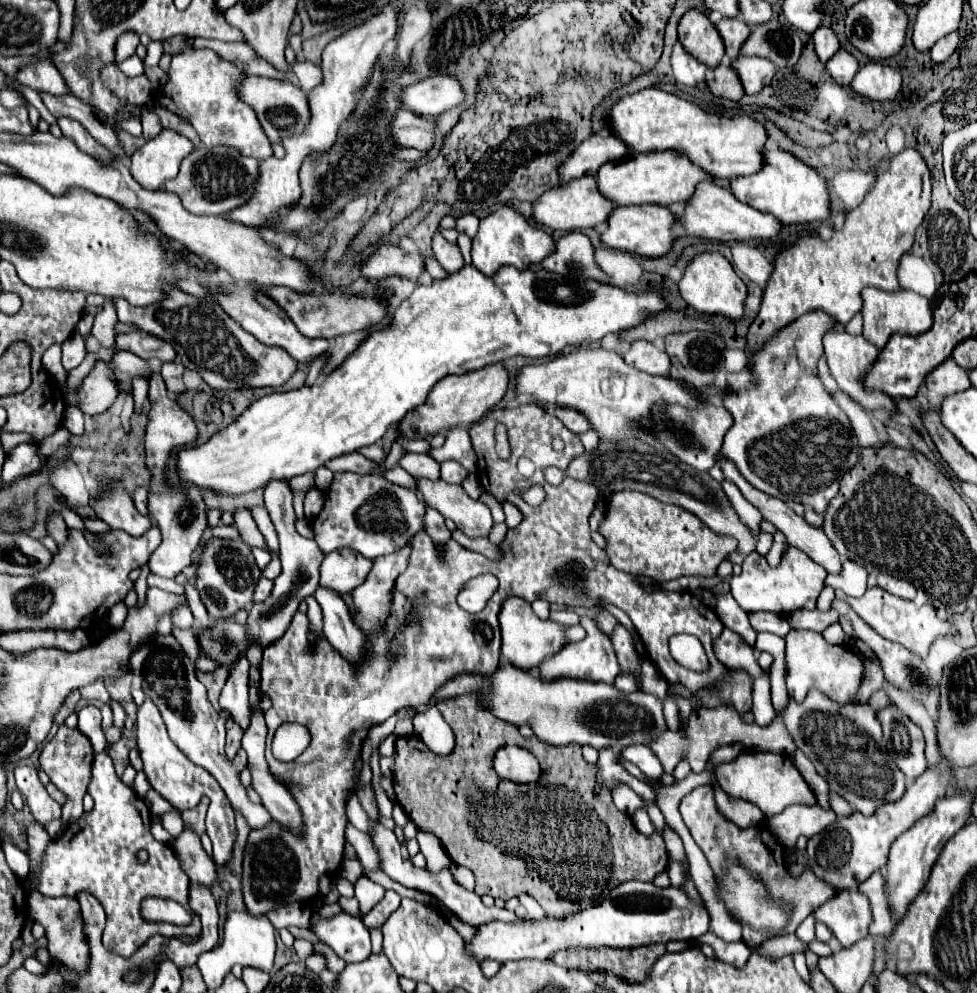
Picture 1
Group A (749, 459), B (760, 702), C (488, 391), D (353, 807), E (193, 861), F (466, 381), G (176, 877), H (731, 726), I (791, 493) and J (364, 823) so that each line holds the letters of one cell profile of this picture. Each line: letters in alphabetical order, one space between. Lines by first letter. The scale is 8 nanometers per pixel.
A I
B
C F
D J
E
G
H

